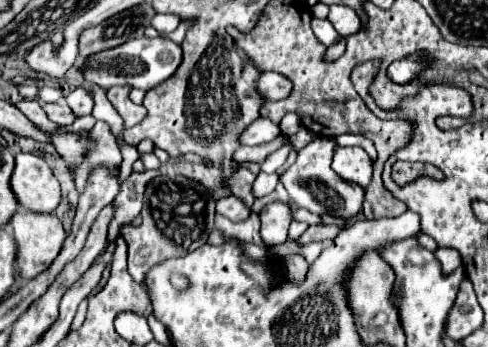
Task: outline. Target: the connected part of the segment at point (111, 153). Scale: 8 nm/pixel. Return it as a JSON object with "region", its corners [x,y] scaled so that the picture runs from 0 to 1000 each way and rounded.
{"region":[[[201,349],[189,372],[189,395],[197,395],[193,441],[180,441],[168,470],[150,476],[156,504],[154,530],[162,562],[172,556],[178,519],[191,487],[209,481],[213,470],[234,470],[234,476],[250,470],[250,441],[246,441],[246,424],[242,424],[242,401],[230,383],[221,354]]]}

